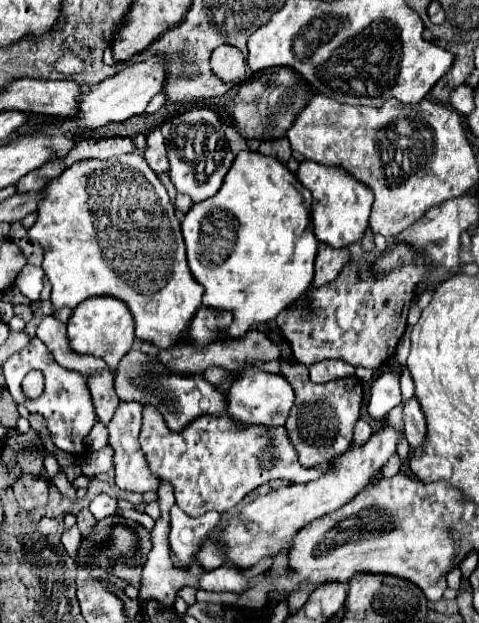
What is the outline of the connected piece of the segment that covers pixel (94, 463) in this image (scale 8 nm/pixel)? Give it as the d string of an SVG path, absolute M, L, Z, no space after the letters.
M106 445L100 451L90 451L82 457L82 473L86 477L94 477L100 473L106 473L110 469L114 469L114 449L110 445Z

